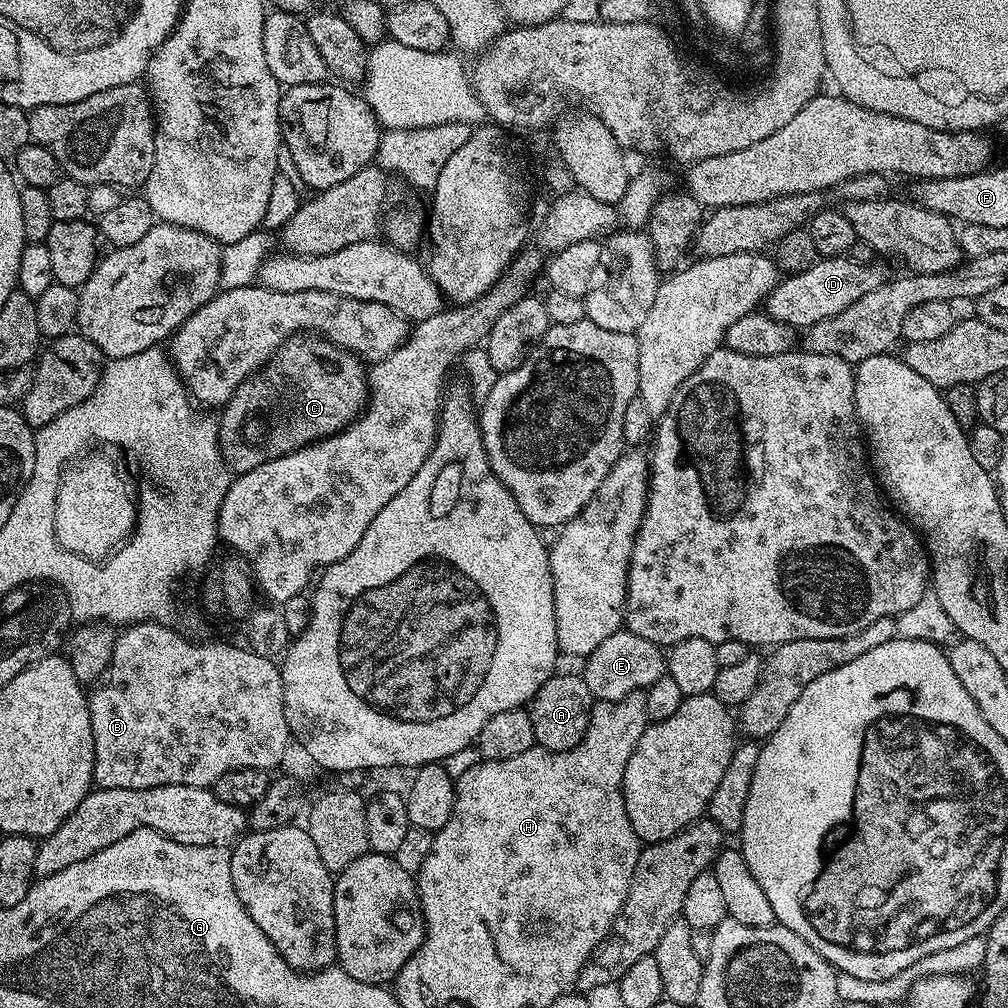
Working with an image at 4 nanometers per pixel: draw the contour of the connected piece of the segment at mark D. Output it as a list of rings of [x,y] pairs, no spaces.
[[[847,255],[820,258],[806,270],[785,275],[768,293],[766,312],[778,322],[789,324],[793,330],[806,330],[814,326],[814,322],[822,322],[822,318],[842,314],[842,310],[858,302],[862,294],[878,290],[885,279],[886,273],[880,262],[855,264]]]

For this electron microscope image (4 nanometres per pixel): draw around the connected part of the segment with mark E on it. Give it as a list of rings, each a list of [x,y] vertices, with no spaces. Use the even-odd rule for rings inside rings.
[[[621,630],[610,634],[610,638],[594,649],[583,664],[582,675],[593,701],[621,700],[635,692],[644,692],[658,682],[658,678],[665,676],[666,652],[661,645],[646,642],[646,638],[638,638],[638,634]]]

